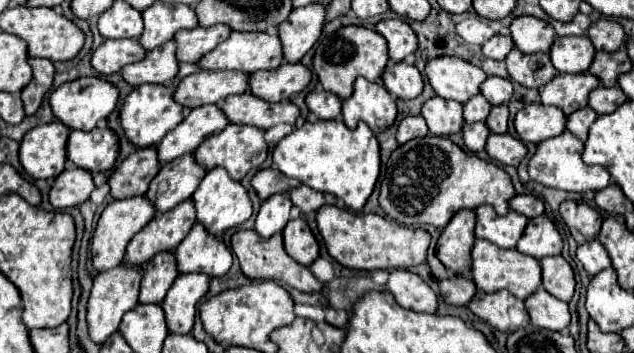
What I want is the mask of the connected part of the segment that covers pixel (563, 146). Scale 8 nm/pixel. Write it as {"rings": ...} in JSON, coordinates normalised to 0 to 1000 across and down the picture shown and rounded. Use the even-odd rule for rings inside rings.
{"rings":[[[890,368],[883,385],[877,391],[864,391],[858,402],[849,408],[842,442],[833,459],[833,493],[842,516],[852,516],[858,527],[877,533],[877,538],[893,538],[893,544],[943,544],[950,533],[956,533],[962,521],[962,499],[959,487],[953,487],[953,476],[946,470],[927,470],[918,459],[918,419],[921,408],[902,385],[896,368]]]}

